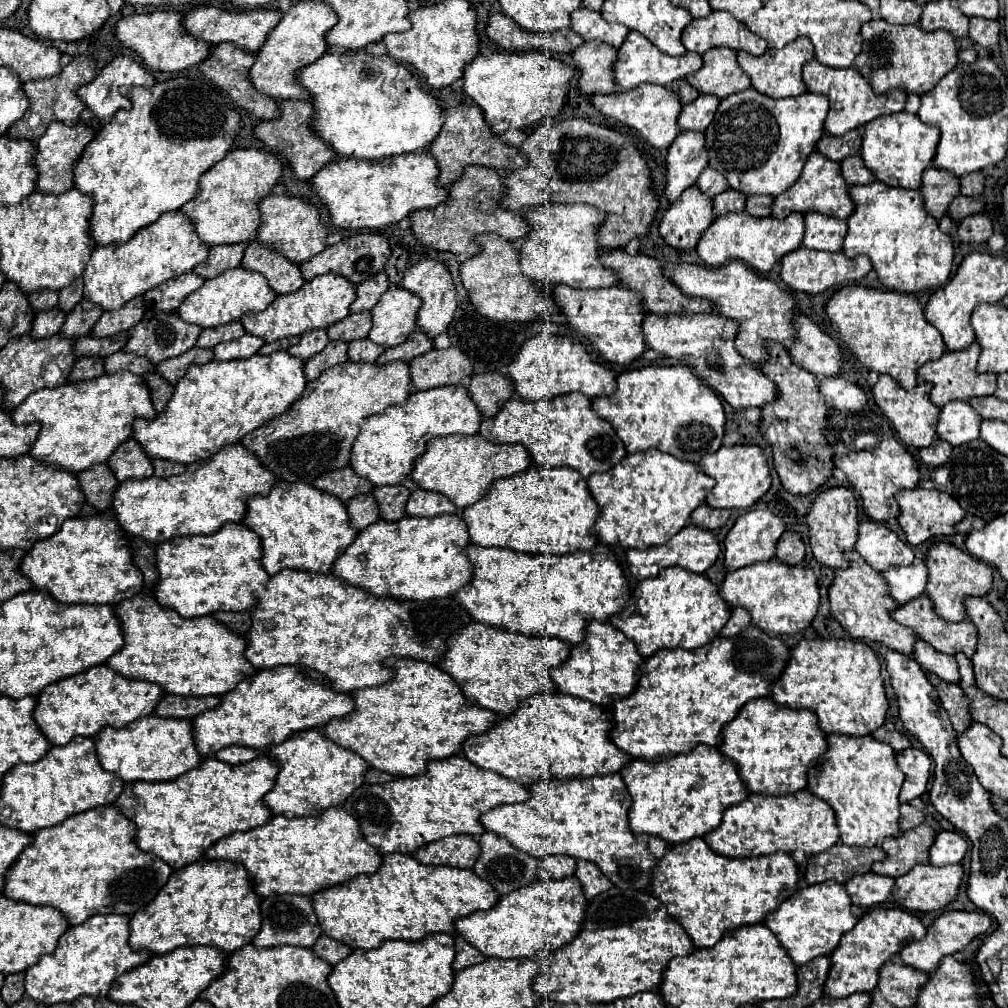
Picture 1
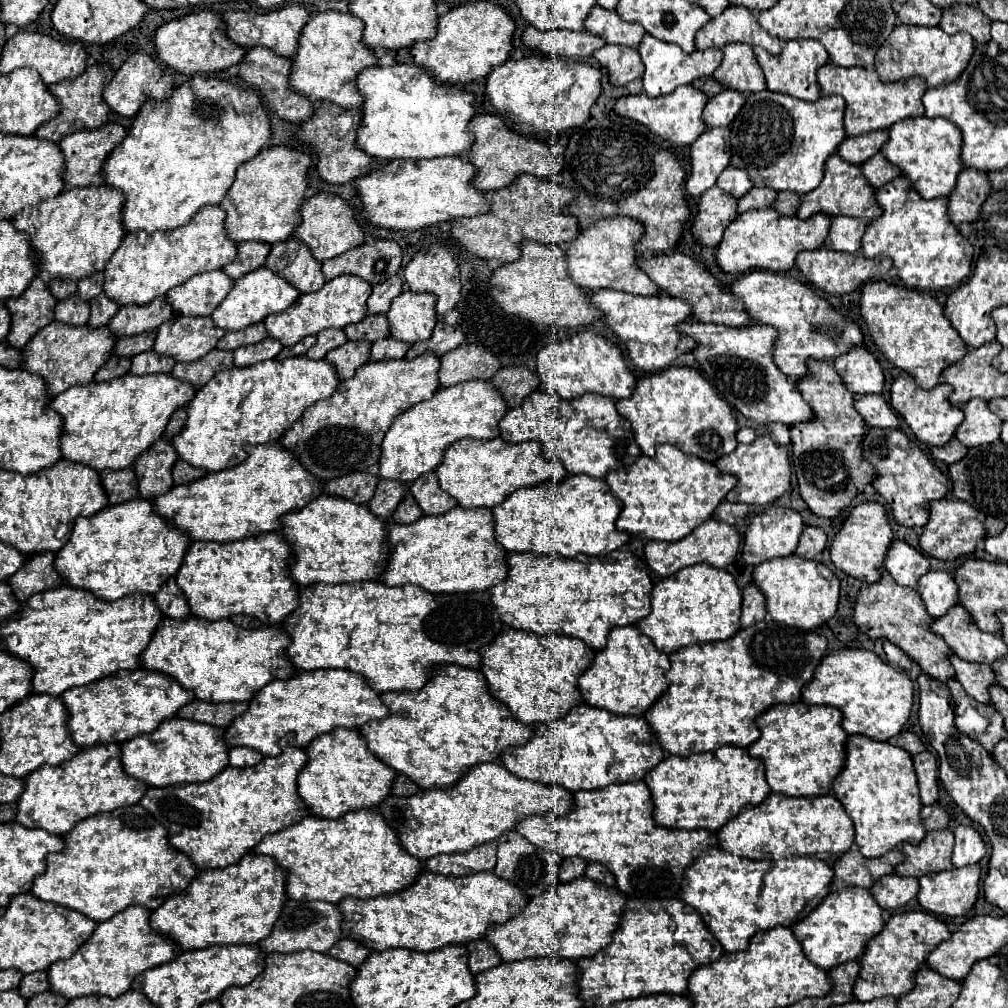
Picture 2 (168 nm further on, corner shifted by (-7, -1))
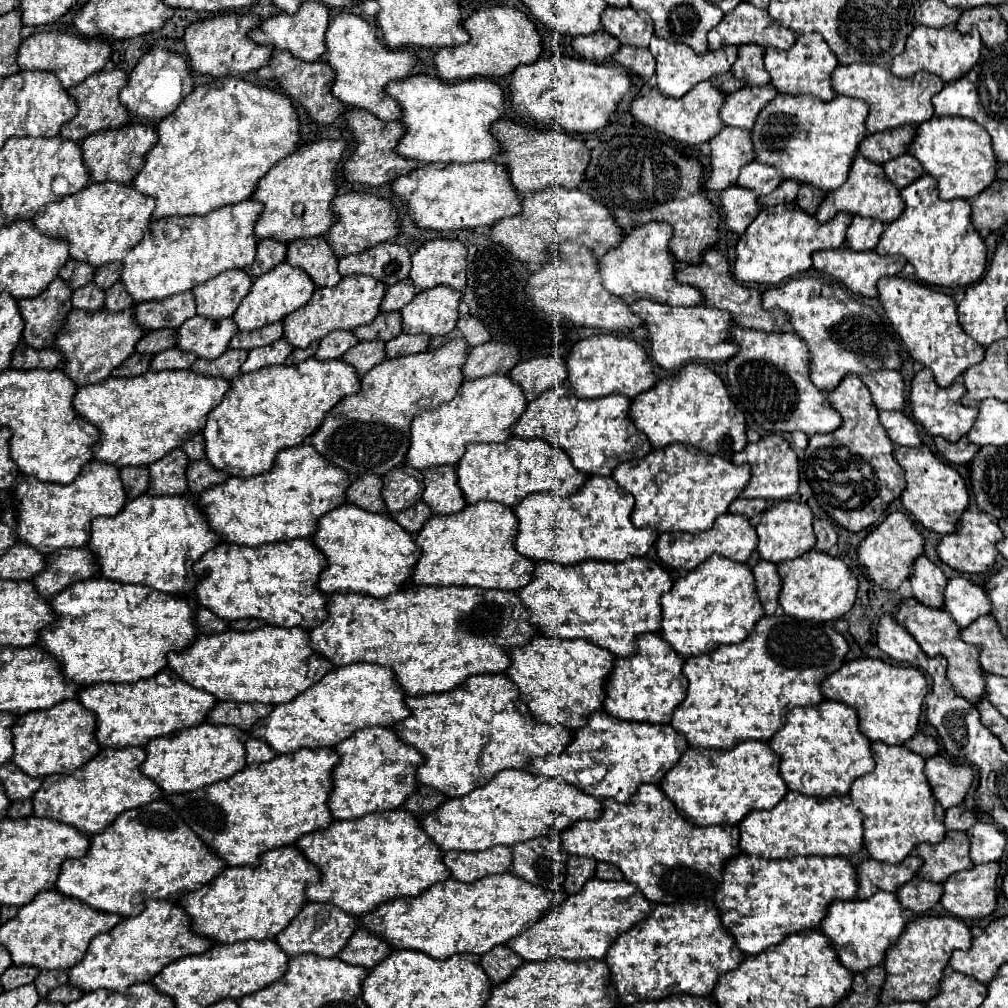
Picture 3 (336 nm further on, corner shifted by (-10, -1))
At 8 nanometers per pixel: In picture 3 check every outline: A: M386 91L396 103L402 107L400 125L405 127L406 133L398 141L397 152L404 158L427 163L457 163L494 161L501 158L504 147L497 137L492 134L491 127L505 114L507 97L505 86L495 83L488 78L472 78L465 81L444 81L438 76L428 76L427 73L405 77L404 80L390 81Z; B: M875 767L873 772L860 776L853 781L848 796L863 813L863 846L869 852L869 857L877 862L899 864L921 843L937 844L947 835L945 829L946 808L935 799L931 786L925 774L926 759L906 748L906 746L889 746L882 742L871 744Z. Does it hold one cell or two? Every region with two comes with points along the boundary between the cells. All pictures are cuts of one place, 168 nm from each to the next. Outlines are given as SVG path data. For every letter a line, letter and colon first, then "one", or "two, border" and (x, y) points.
A: one
B: one

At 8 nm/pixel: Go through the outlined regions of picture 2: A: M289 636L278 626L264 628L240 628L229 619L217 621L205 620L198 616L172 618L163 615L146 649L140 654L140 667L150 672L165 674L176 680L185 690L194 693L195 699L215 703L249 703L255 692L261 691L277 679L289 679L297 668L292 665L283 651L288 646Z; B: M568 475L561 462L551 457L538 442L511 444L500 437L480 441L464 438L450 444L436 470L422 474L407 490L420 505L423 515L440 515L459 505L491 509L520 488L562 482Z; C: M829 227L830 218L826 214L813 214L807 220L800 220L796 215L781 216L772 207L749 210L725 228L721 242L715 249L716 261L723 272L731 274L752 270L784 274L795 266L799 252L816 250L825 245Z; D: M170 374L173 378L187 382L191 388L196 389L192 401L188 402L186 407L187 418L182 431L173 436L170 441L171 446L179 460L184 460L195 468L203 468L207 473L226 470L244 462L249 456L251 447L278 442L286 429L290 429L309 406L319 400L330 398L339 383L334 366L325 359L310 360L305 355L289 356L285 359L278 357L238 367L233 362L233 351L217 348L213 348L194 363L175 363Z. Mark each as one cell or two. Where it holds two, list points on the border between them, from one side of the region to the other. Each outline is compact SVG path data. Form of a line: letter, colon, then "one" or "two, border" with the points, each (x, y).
A: one
B: two, border (435, 471), (439, 487), (447, 492), (458, 505)
C: one
D: two, border (234, 366), (218, 371), (203, 386), (196, 390)

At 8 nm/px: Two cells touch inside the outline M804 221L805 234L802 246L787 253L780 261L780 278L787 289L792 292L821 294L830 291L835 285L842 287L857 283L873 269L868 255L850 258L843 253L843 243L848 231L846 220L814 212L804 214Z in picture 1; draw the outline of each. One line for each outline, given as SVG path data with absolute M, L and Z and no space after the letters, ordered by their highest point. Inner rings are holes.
M820 213L804 214L805 234L802 246L818 251L838 252L843 250L848 223L844 219Z
M805 246L787 253L781 258L780 263L780 278L787 289L792 292L801 291L802 293L813 295L828 292L835 285L842 287L846 284L857 283L873 269L872 261L868 255L850 258L843 251L818 251L807 249Z

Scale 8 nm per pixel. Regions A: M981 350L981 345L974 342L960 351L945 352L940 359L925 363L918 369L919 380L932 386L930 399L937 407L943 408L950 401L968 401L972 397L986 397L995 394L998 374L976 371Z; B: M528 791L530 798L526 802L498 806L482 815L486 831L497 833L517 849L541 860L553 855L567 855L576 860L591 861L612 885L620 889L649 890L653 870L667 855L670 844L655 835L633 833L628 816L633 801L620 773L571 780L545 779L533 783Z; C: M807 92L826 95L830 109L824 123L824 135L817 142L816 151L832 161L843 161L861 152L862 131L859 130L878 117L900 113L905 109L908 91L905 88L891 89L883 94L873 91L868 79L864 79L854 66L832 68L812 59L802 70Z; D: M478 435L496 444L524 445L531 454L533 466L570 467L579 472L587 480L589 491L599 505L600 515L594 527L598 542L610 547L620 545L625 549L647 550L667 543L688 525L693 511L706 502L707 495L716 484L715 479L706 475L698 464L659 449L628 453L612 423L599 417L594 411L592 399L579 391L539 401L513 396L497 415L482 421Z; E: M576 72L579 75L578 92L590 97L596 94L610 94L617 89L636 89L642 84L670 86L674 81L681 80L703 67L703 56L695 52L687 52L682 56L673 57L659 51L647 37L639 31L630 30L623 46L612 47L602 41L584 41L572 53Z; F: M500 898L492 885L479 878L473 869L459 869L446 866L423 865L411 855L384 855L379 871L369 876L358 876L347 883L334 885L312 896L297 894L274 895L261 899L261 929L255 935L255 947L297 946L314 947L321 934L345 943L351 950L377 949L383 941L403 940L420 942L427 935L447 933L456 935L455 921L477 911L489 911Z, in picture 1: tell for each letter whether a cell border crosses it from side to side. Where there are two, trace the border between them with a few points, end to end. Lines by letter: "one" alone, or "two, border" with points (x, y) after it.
A: one
B: one
C: two, border (858, 129), (854, 128), (840, 135), (824, 132)
D: two, border (628, 453), (608, 470), (594, 473), (587, 480)
E: two, border (618, 48), (617, 58), (613, 66), (614, 83), (617, 88)
F: two, border (312, 896), (313, 910), (322, 933)

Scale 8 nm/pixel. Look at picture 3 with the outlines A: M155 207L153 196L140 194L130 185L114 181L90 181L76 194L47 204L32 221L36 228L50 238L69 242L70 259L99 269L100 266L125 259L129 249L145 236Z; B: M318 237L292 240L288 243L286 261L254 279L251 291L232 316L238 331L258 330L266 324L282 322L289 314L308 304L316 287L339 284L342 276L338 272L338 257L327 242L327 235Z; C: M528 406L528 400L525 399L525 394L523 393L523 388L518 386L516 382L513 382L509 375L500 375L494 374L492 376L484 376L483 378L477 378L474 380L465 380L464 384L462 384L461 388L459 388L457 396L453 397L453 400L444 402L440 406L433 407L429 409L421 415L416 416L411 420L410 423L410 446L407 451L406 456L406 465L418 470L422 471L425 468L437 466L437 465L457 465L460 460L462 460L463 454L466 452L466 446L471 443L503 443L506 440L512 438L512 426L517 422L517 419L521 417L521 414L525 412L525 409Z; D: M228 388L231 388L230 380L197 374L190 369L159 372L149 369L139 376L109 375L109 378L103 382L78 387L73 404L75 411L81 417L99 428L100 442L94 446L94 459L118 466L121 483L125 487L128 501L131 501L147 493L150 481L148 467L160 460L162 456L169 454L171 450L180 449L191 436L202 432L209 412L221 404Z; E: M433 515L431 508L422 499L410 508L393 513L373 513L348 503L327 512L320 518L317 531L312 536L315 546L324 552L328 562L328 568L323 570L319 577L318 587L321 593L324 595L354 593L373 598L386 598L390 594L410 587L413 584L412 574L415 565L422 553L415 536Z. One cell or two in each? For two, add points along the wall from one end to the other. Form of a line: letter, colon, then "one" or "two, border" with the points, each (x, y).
A: one
B: two, border (285, 261), (300, 267), (316, 286)
C: one
D: two, border (147, 467), (145, 465), (125, 465), (119, 468)
E: two, border (390, 513), (389, 516), (394, 521), (414, 536)

